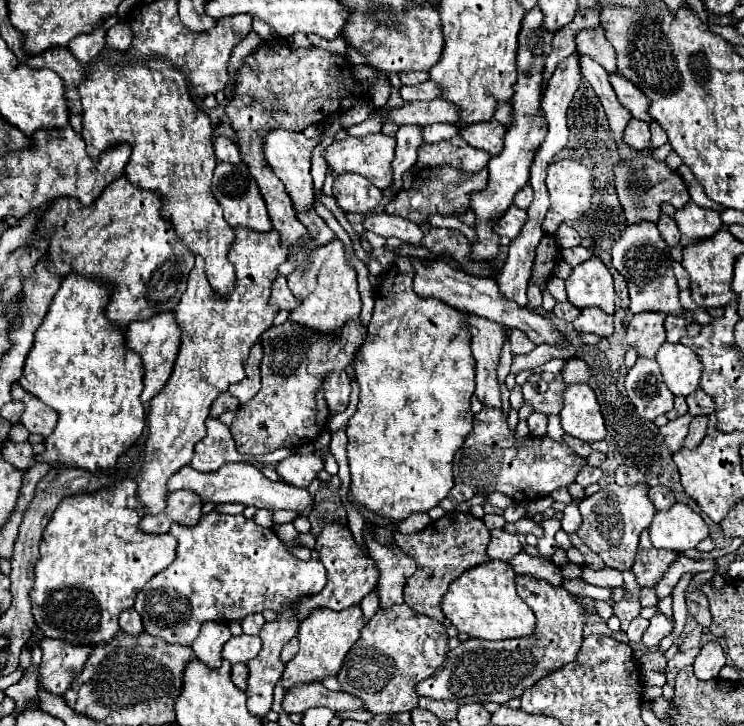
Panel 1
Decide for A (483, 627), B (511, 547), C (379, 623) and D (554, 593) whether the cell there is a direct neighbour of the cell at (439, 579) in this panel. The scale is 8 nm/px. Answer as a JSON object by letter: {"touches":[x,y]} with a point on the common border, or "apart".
{"A":{"touches":[452,581]},"B":{"touches":[487,546]},"C":{"touches":[422,613]},"D":"apart"}

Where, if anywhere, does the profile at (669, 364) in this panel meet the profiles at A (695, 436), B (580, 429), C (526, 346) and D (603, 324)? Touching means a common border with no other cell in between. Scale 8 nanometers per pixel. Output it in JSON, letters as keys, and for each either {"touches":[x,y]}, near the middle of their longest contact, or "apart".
{"A":"apart","B":"apart","C":"apart","D":"apart"}

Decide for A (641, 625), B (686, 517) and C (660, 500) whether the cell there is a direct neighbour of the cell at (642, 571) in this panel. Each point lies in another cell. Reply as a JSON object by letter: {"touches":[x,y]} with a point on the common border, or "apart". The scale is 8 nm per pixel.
{"A":"apart","B":{"touches":[657,547]},"C":"apart"}

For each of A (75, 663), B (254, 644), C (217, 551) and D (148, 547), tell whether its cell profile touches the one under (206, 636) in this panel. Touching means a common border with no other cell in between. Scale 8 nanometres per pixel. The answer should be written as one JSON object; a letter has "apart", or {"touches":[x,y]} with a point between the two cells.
{"A":"apart","B":{"touches":[222,647]},"C":{"touches":[202,624]},"D":"apart"}

